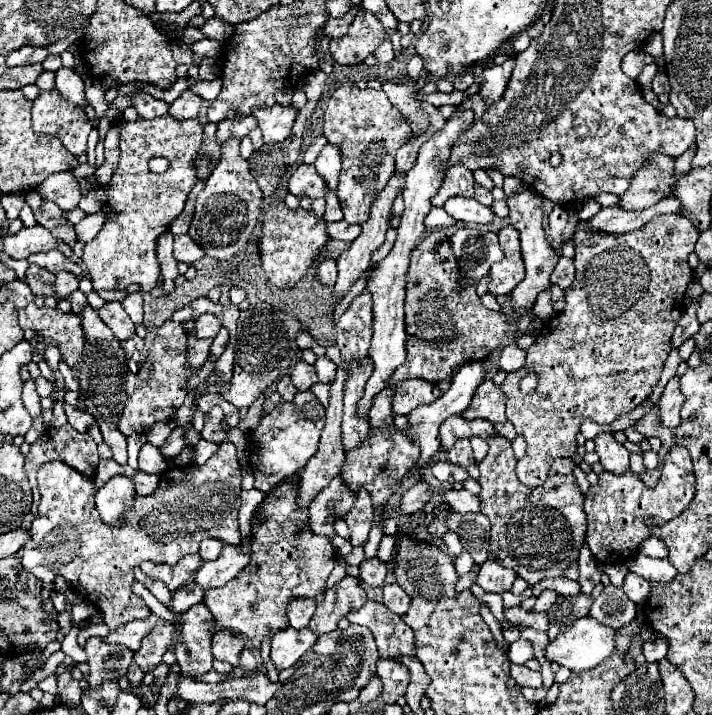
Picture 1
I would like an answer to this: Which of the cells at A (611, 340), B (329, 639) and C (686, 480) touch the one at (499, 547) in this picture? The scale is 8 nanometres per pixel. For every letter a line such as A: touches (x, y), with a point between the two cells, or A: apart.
A: touches (544, 479)
B: apart
C: touches (586, 519)

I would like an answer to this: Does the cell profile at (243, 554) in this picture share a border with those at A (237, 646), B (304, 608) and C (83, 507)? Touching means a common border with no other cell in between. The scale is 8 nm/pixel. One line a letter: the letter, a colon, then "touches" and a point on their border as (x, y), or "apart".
A: apart
B: apart
C: touches (232, 543)

